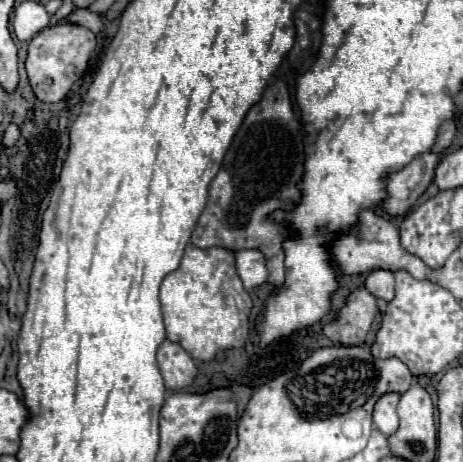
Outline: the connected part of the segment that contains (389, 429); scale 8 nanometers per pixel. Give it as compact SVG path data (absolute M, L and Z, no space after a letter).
M385 394L381 400L375 404L373 412L373 424L377 430L381 430L385 436L391 436L399 428L399 418L397 418L397 394Z

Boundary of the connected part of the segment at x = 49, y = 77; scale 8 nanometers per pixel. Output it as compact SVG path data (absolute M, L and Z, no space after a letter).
M55 24L55 26L41 30L29 42L29 56L25 62L27 76L29 76L35 96L41 102L61 102L69 94L75 80L79 80L85 74L87 62L93 56L95 48L97 48L95 34L83 26Z

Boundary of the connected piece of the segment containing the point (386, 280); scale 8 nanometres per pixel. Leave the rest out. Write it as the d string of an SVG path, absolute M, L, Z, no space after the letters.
M373 270L367 276L365 288L375 296L375 298L383 298L385 302L391 302L395 296L395 276L393 272L385 272L385 270Z

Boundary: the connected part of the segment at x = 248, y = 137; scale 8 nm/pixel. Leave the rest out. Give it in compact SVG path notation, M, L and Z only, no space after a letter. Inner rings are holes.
M285 82L271 84L261 100L247 112L241 128L237 130L219 174L211 182L211 198L199 216L193 230L191 244L197 248L227 248L227 250L259 250L265 256L269 278L273 286L281 286L285 280L285 254L281 242L287 232L273 224L267 214L285 208L291 210L301 198L297 180L303 176L303 128L293 114L291 98Z

